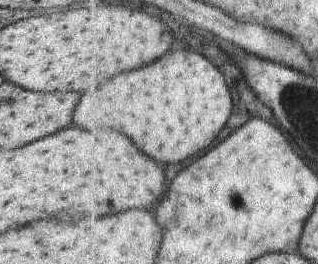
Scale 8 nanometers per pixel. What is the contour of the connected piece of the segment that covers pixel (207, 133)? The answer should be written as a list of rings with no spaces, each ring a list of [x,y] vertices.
[[[176,51],[154,65],[114,77],[100,91],[86,91],[76,111],[76,123],[118,129],[136,139],[148,155],[164,163],[180,163],[210,149],[230,123],[234,109],[234,95],[224,71],[202,53]]]

